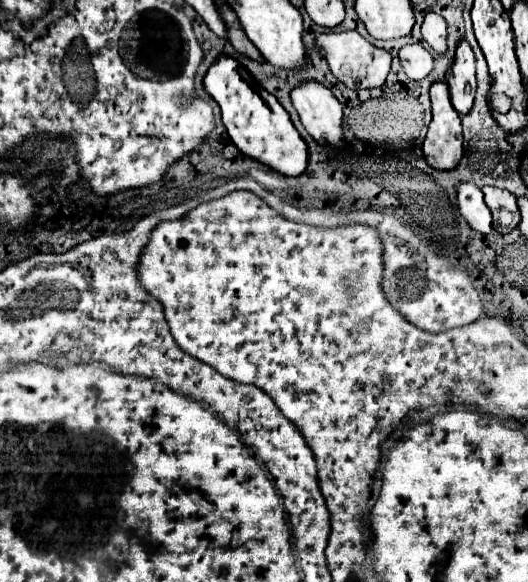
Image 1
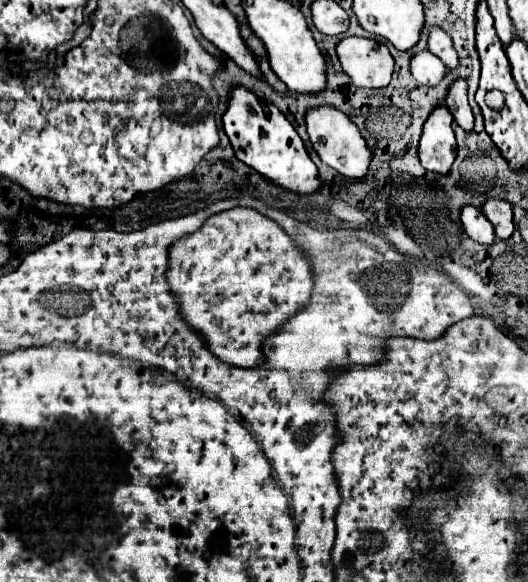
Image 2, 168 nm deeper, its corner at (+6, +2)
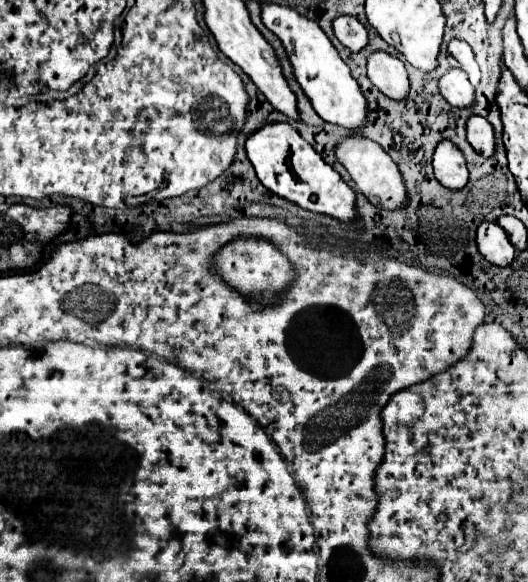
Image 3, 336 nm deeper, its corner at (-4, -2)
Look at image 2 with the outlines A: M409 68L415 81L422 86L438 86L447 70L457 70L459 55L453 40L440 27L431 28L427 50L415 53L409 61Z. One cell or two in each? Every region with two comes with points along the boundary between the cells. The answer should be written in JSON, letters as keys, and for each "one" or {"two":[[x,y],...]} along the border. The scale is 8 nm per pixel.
{"A":{"two":[[427,50],[433,53],[447,69]]}}

